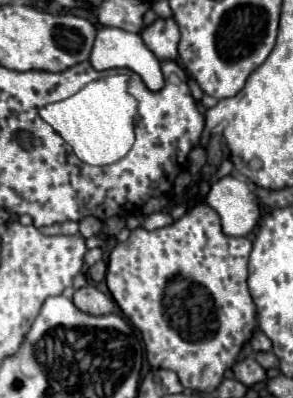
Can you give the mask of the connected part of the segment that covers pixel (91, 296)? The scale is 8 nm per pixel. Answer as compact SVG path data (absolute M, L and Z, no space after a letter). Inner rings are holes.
M85 285L81 289L75 289L73 303L81 311L91 313L91 315L107 315L107 313L113 313L113 301L105 293L101 293L99 289L95 289L93 285Z

